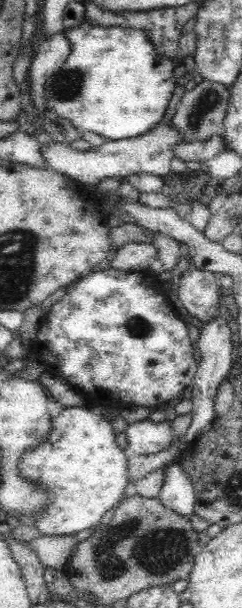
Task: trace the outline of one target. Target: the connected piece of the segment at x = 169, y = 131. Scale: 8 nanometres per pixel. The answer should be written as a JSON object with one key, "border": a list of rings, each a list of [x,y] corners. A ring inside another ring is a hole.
{"border":[[[172,123],[158,124],[148,133],[118,141],[105,141],[89,152],[72,149],[69,144],[62,142],[40,143],[40,154],[42,154],[42,160],[46,161],[47,167],[51,170],[64,174],[84,186],[95,186],[98,182],[111,177],[124,178],[137,173],[166,175],[170,170],[170,163],[173,161],[172,145],[180,142],[178,132],[174,130]]]}

